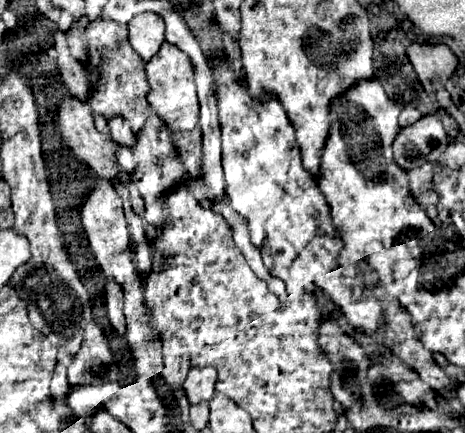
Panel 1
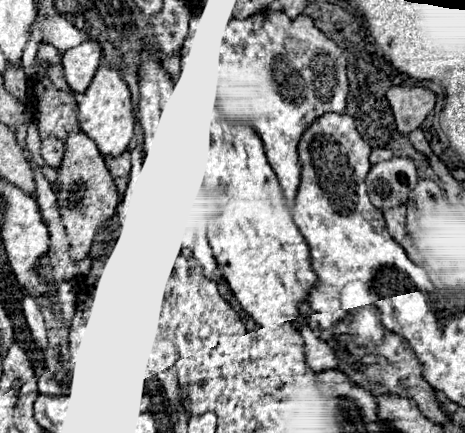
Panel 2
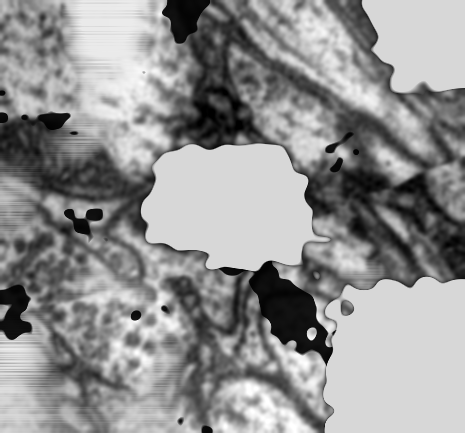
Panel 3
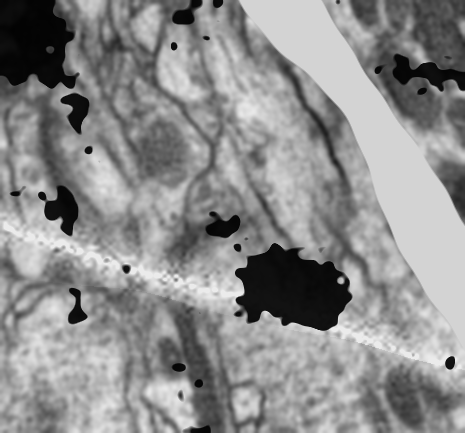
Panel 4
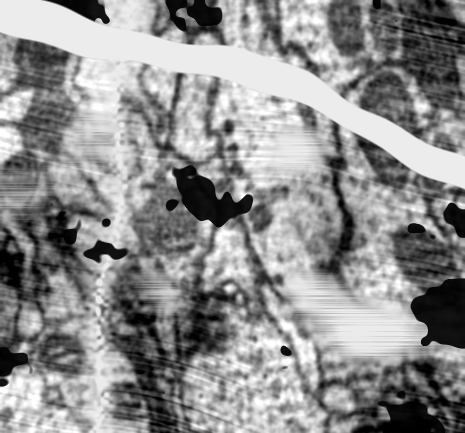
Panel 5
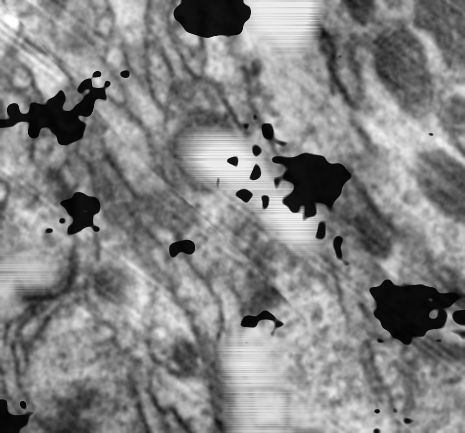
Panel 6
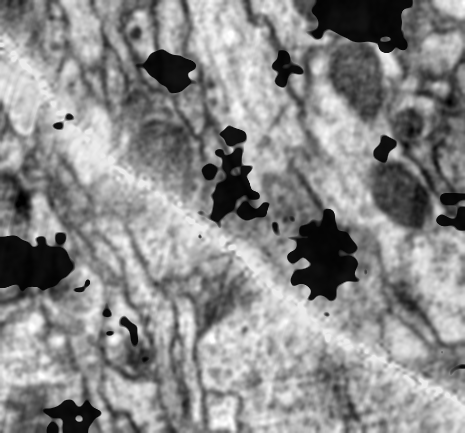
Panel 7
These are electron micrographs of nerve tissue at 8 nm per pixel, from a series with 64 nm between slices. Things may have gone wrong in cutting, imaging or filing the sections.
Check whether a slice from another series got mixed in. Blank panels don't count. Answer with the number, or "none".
3

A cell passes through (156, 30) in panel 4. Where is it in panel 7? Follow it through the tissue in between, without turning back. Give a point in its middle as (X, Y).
(140, 28)

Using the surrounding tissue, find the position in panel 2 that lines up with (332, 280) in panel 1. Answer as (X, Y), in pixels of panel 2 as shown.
(330, 321)

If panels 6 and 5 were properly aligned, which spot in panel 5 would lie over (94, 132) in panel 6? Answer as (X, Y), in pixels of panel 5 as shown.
(41, 210)

